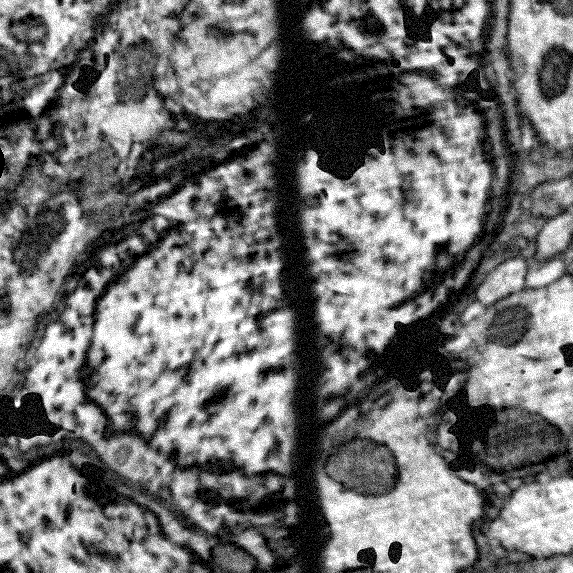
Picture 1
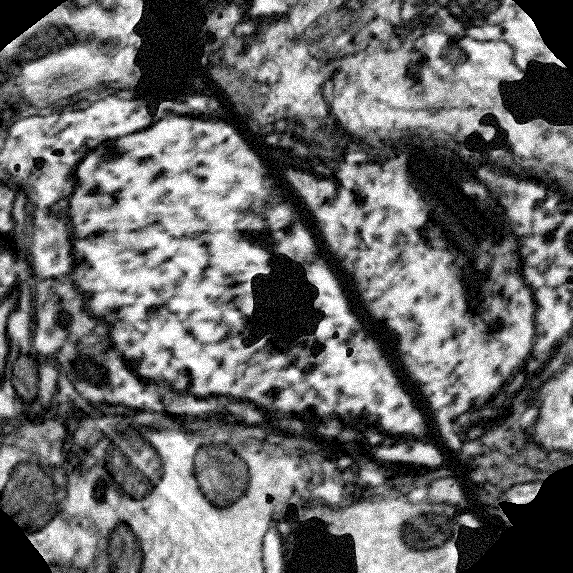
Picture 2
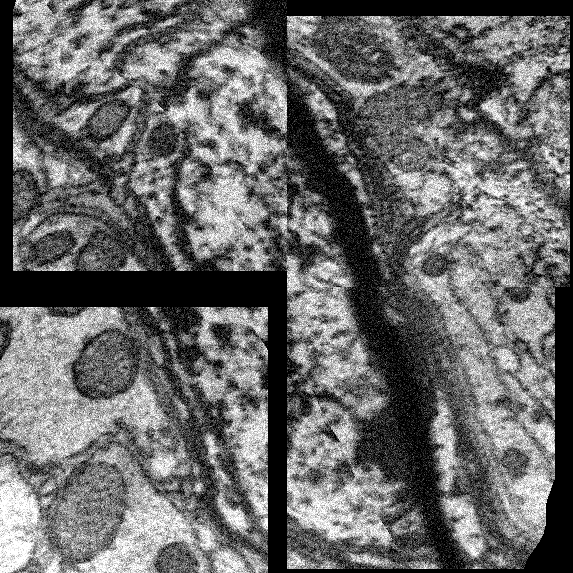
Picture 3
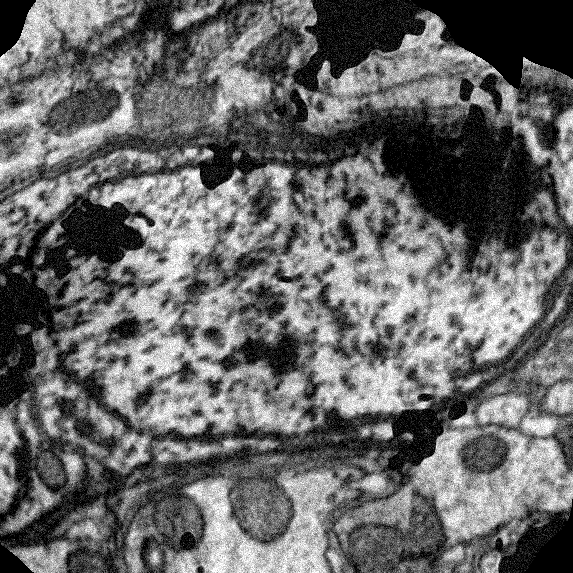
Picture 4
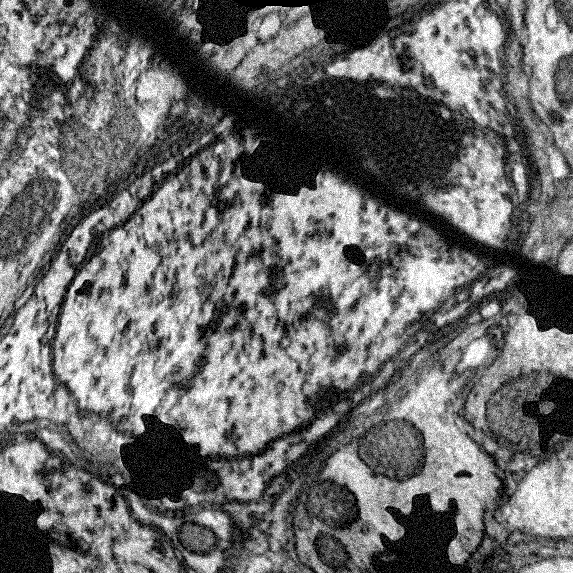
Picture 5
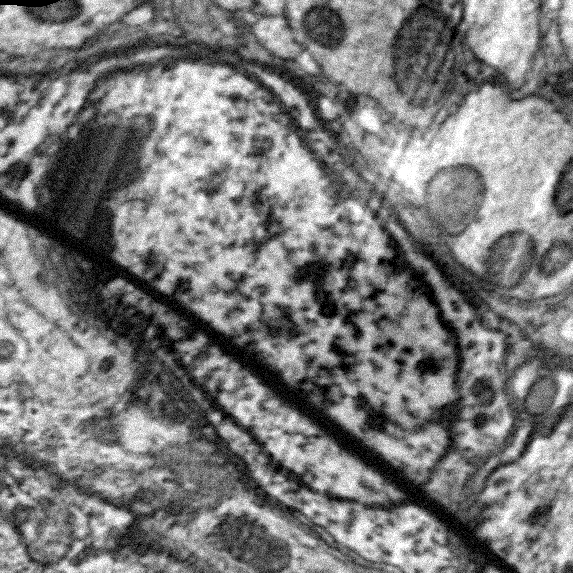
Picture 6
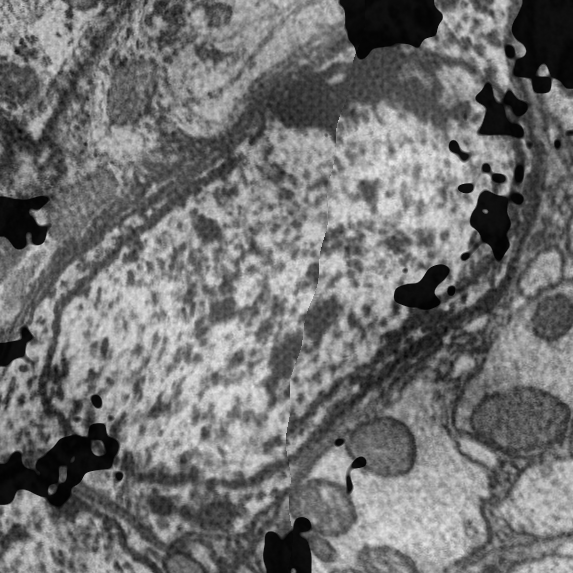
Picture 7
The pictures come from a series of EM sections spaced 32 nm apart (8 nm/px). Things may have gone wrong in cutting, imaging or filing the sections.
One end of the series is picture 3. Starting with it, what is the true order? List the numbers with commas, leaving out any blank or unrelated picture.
3, 5, 6, 4, 1, 7, 2

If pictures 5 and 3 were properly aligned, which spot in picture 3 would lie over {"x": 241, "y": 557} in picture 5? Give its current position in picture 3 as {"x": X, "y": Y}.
{"x": 71, "y": 157}

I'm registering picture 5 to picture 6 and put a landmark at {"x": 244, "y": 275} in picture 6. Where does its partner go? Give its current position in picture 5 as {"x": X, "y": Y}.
{"x": 329, "y": 235}

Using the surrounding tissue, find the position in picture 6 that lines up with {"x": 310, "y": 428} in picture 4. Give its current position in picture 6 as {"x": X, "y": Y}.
{"x": 360, "y": 206}

